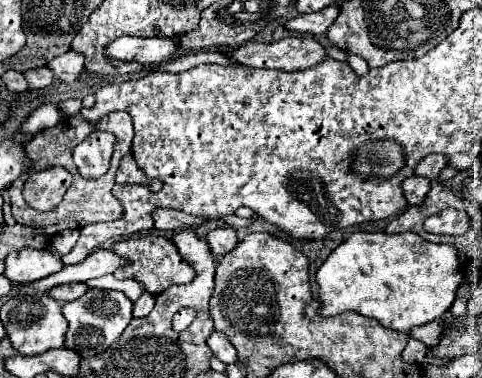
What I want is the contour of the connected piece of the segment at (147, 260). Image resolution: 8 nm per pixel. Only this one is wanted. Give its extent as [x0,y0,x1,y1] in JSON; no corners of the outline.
[112,237,194,295]

